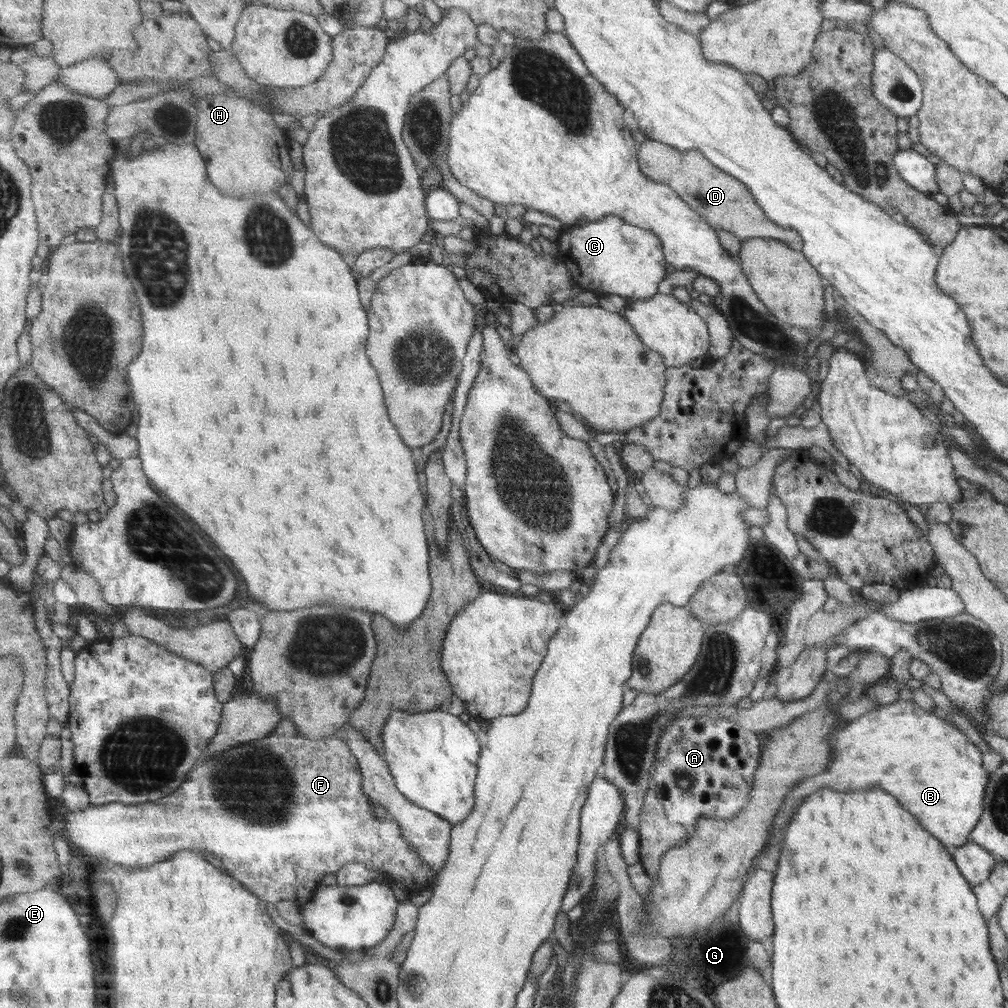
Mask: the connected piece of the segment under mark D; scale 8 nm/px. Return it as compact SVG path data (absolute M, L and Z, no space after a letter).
M647 140L639 146L639 163L645 175L654 181L668 184L679 194L691 210L695 210L707 224L716 230L725 230L733 234L741 243L745 239L773 239L787 245L794 251L800 251L802 240L797 231L783 228L765 216L757 206L749 189L740 180L715 168L701 152L697 150L679 151L677 148L657 140Z

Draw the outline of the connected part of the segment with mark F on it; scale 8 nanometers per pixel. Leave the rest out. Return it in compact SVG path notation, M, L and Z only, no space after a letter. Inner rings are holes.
M283 718L267 737L202 758L191 769L187 782L158 802L92 804L81 812L63 811L63 820L59 835L69 846L76 846L87 856L111 858L117 864L133 868L167 860L183 849L198 854L202 850L209 851L222 861L231 876L273 905L281 900L289 900L299 907L311 902L323 876L336 873L351 862L359 862L371 871L385 874L393 880L392 883L401 880L410 894L427 886L433 887L437 877L435 869L413 849L409 839L403 837L401 825L395 817L385 816L379 820L375 816L369 795L363 790L362 767L346 740L340 734L319 740L309 739L289 718ZM253 764L259 766L261 772L253 770Z

